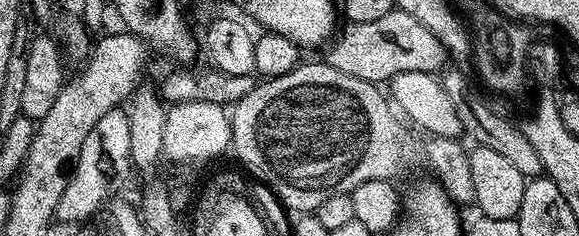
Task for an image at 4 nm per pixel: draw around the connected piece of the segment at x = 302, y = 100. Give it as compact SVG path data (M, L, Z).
M318 61L318 63L302 62L294 71L287 73L283 77L275 77L274 79L258 82L251 89L251 93L247 93L247 97L243 97L238 103L232 104L232 154L237 154L238 161L246 168L241 167L244 168L249 175L250 173L253 174L255 177L253 179L256 180L258 184L268 186L281 203L293 213L316 212L317 207L323 205L323 201L327 201L327 197L350 194L359 185L363 185L363 181L396 180L396 175L405 167L405 131L401 128L402 120L395 114L390 100L386 98L383 91L383 96L381 96L381 91L382 88L378 86L378 84L368 83L359 77L347 77L347 73L339 73L339 69L335 69L330 63L324 61Z

